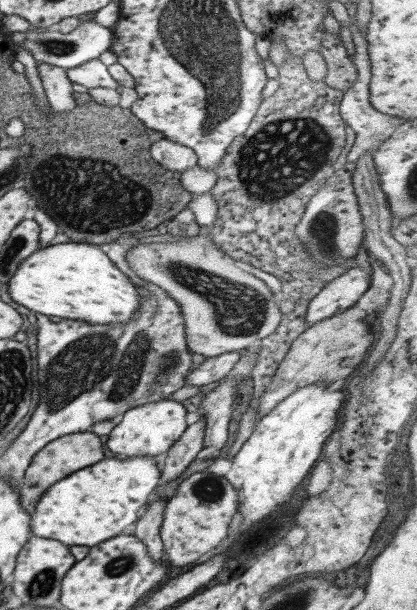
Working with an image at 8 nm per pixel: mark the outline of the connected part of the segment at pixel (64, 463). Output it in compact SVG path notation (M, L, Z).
M91 430L74 432L73 434L63 435L58 439L51 440L30 458L30 463L24 470L22 481L18 486L18 497L21 507L25 509L25 512L31 514L40 494L46 488L49 488L51 484L61 480L64 476L69 476L72 472L91 466L101 459L103 459L103 452L101 451L99 436L92 433Z

